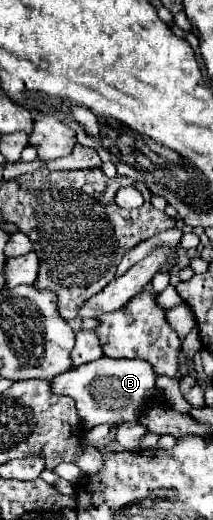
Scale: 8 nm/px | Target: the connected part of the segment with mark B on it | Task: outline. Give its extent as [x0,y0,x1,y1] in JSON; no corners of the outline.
[52,357,156,429]

